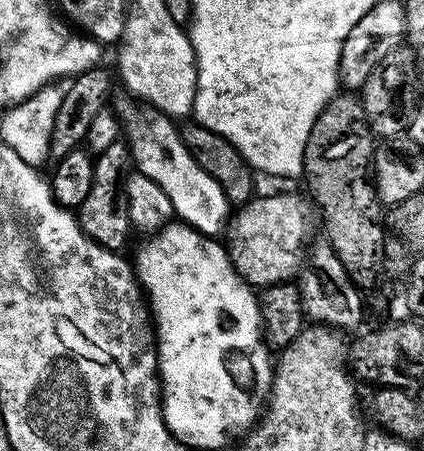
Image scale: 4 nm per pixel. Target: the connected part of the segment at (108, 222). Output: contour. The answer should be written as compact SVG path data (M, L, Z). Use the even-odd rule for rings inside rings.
M121 139L111 143L102 153L96 154L93 162L91 191L87 191L83 203L78 205L75 210L75 216L81 225L81 230L95 243L114 251L120 250L122 248L120 245L128 239L129 233L131 234L129 212L125 202L125 179L130 165L129 146Z

